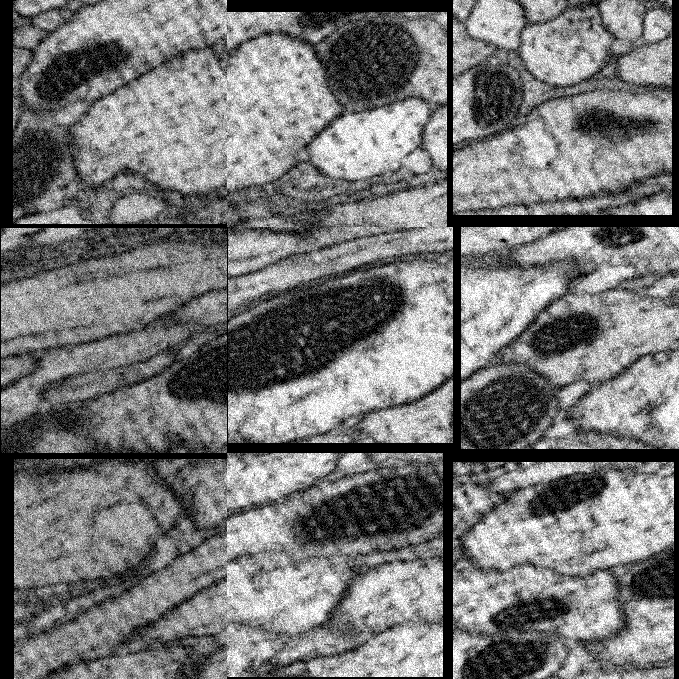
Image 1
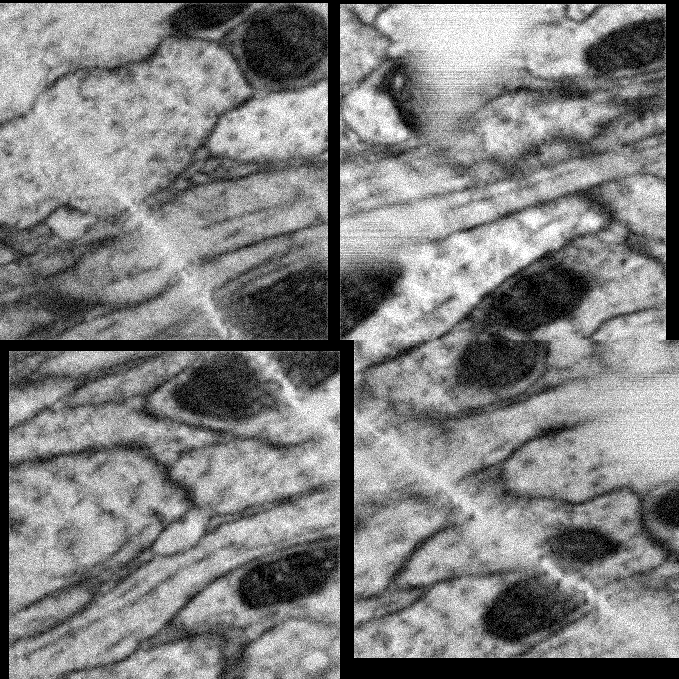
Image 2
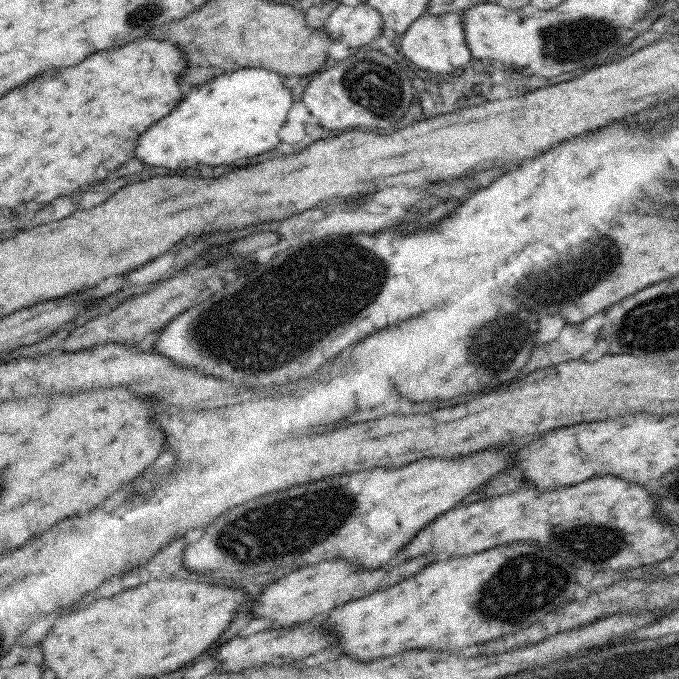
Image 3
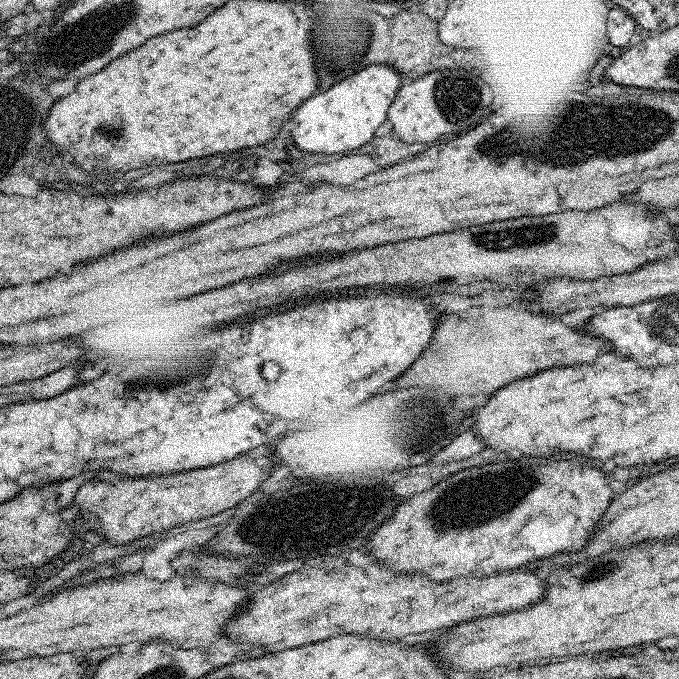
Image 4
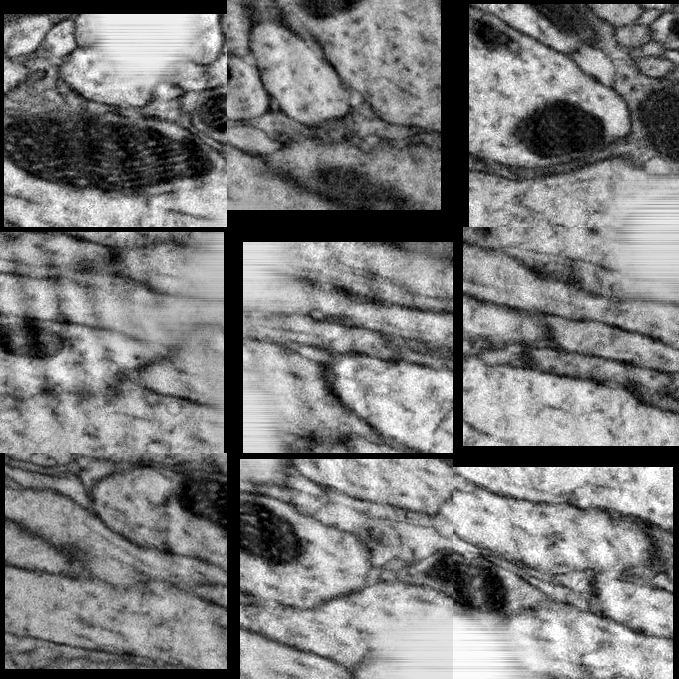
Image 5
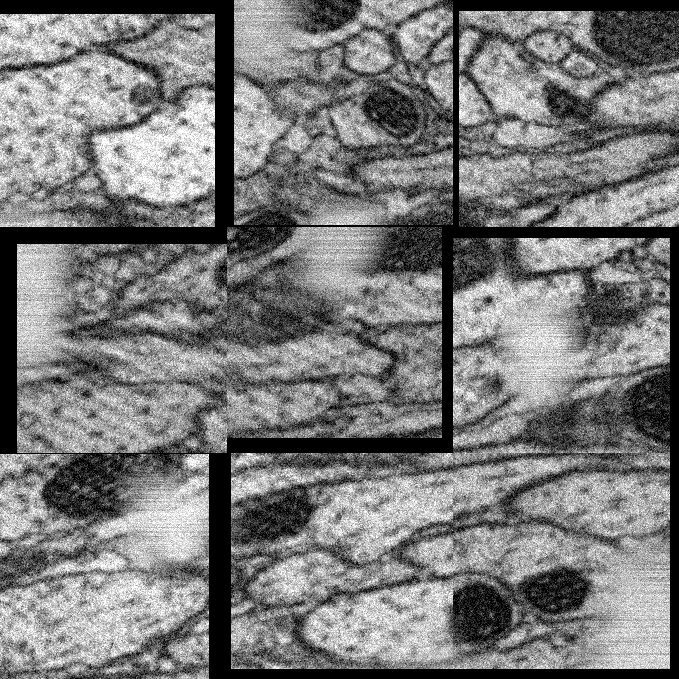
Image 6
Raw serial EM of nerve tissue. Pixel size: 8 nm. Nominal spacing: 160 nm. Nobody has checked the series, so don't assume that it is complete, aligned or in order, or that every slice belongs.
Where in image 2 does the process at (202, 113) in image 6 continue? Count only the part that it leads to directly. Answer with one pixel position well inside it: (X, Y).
(287, 125)

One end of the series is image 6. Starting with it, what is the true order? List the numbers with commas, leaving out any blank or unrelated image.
6, 3, 2, 1, 4, 5

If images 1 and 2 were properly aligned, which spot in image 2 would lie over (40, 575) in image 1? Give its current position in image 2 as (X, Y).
(13, 602)

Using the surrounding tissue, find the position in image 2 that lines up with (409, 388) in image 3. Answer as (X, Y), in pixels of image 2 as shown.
(450, 383)

